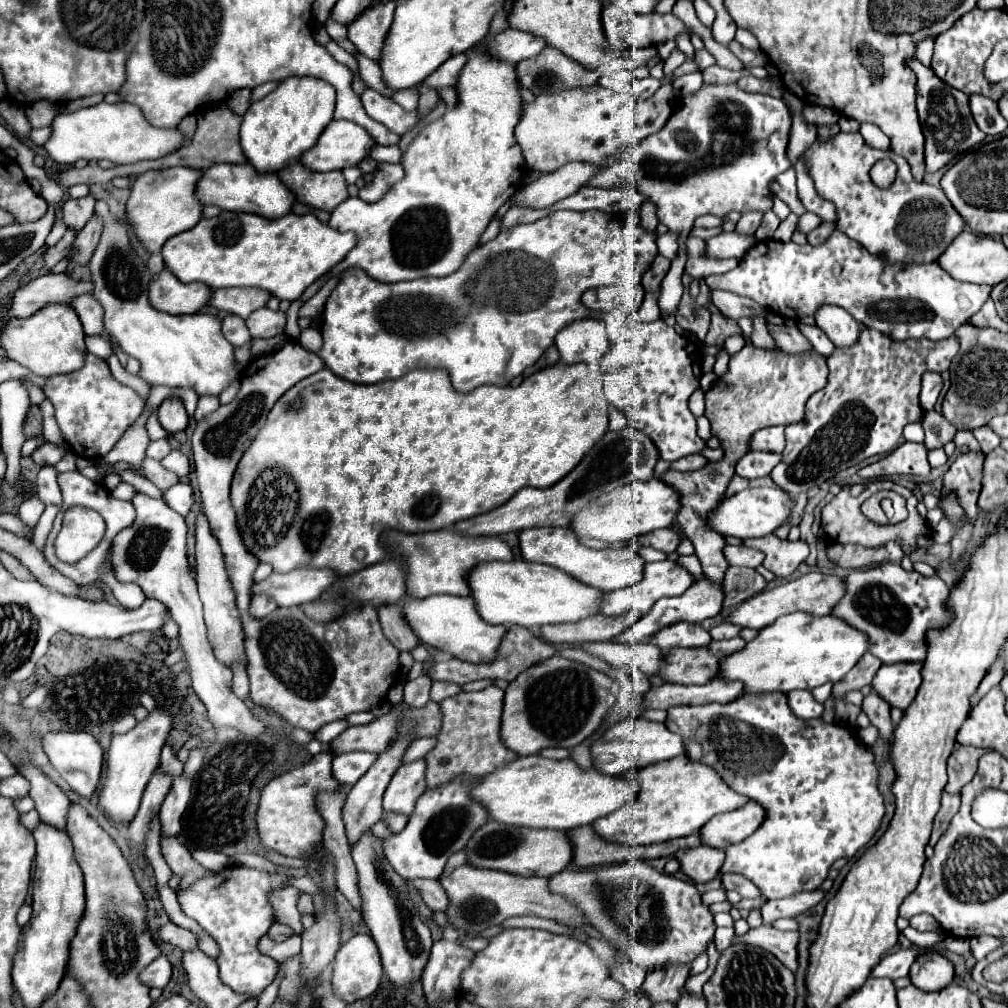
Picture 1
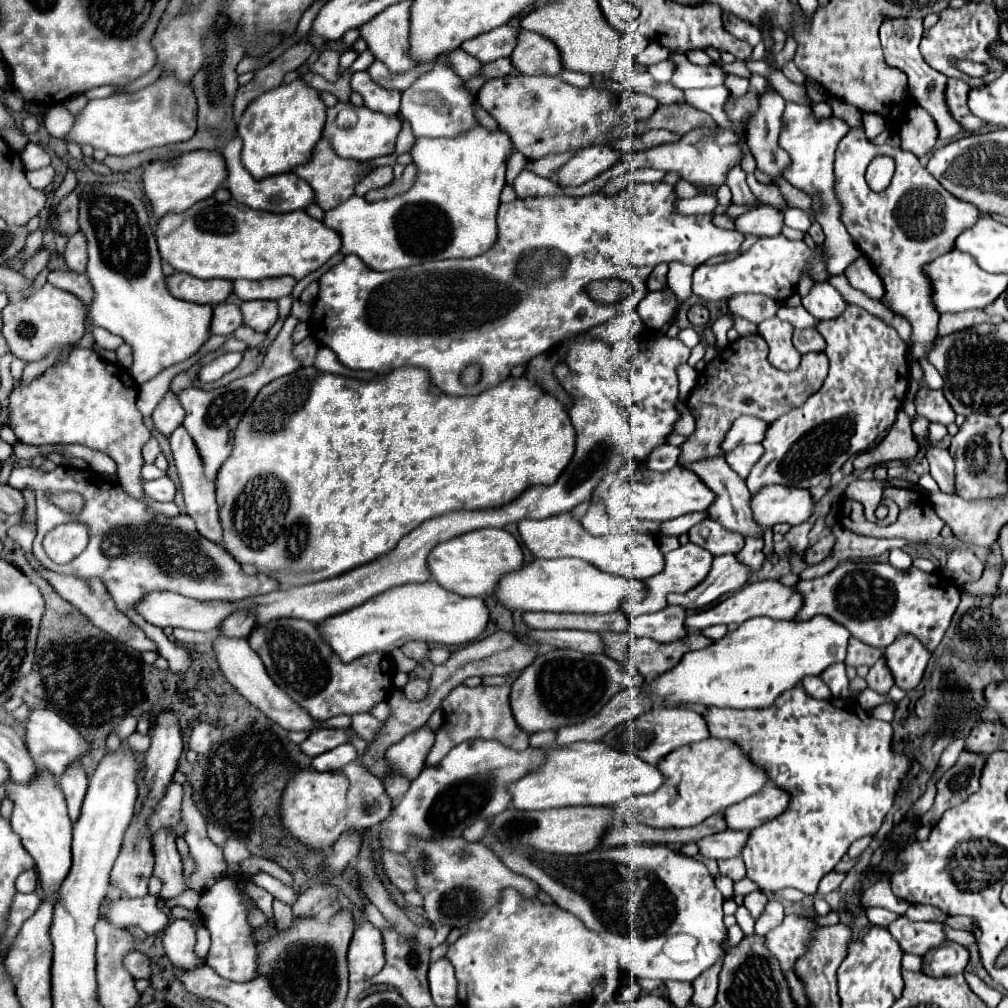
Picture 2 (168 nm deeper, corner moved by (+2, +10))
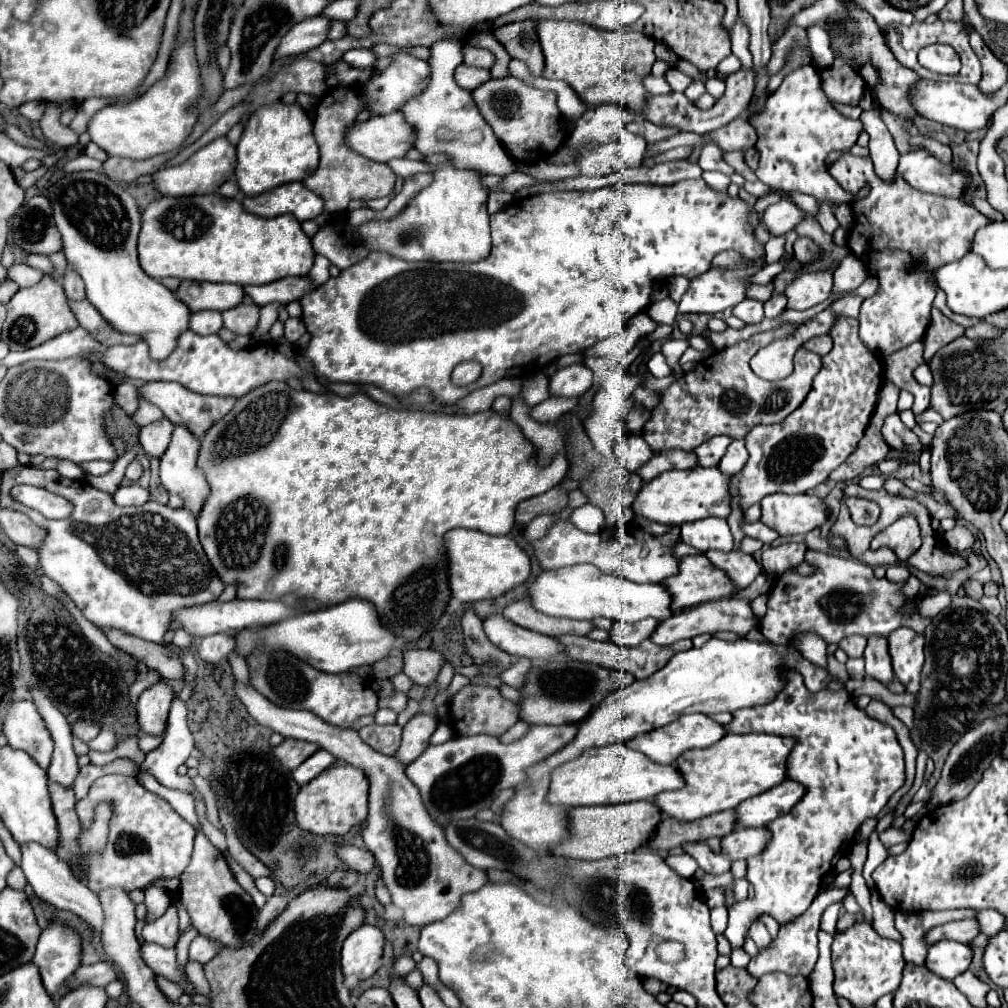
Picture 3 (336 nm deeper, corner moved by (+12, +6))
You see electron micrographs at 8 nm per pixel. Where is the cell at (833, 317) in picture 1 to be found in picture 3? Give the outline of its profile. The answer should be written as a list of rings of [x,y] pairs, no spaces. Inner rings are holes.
[[[839,261],[833,263],[829,269],[825,271],[817,271],[817,273],[799,273],[787,287],[785,287],[785,295],[789,299],[787,307],[789,309],[797,309],[797,311],[805,311],[813,305],[819,305],[821,301],[825,301],[831,293],[833,287],[833,271],[837,269]]]

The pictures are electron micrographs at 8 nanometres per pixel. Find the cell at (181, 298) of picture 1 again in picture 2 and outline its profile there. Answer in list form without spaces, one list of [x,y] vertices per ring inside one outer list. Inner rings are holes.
[[[179,271],[165,277],[165,285],[173,297],[191,301],[191,303],[199,303],[199,305],[201,303],[217,305],[217,303],[225,301],[231,293],[231,281],[197,279],[193,275],[179,273]]]

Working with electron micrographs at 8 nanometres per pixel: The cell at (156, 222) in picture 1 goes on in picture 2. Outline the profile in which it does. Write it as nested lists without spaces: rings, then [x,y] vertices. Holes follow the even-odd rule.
[[[201,149],[201,151],[183,153],[177,159],[153,161],[153,163],[145,165],[141,181],[143,181],[143,191],[151,205],[153,215],[157,215],[161,219],[167,213],[181,213],[181,211],[189,209],[191,205],[195,205],[197,201],[211,197],[221,187],[225,177],[227,177],[227,169],[225,169],[223,155],[205,153]]]

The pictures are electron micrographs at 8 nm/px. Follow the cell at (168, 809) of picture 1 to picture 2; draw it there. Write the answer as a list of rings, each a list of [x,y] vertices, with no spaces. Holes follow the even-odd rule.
[[[159,829],[153,835],[153,853],[155,853],[153,875],[161,877],[163,881],[161,899],[173,899],[185,889],[185,881],[181,877],[181,857],[173,837],[175,833],[169,829]]]

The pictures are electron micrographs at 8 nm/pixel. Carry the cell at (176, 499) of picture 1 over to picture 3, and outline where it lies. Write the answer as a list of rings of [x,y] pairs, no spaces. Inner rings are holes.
[[[131,483],[131,485],[119,487],[111,497],[121,507],[125,507],[125,505],[143,505],[143,503],[149,501],[149,491],[139,487],[137,483]]]

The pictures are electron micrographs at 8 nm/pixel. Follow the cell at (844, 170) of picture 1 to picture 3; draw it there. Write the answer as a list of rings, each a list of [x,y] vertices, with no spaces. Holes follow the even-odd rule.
[[[841,155],[829,173],[851,193],[863,187],[871,189],[867,197],[853,205],[855,227],[849,233],[849,249],[855,255],[859,251],[859,259],[867,265],[867,271],[879,277],[879,291],[861,305],[859,339],[879,357],[887,357],[923,339],[935,299],[935,269],[965,257],[971,251],[977,229],[993,221],[963,199],[915,193],[915,189],[903,185],[899,177],[895,185],[883,185],[883,181],[875,177],[873,163],[867,157]],[[911,269],[919,271],[911,273]]]

